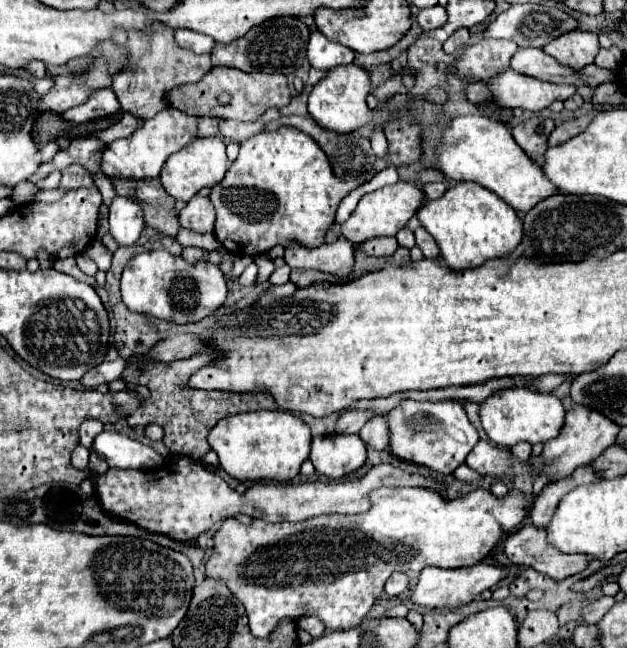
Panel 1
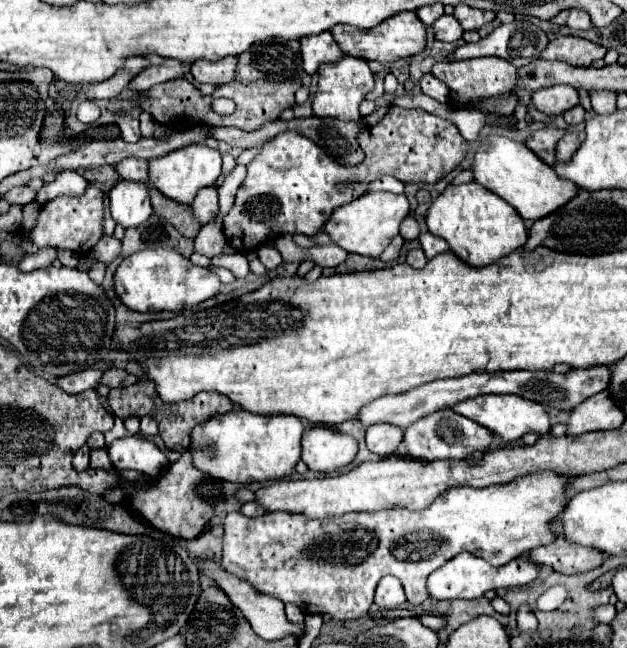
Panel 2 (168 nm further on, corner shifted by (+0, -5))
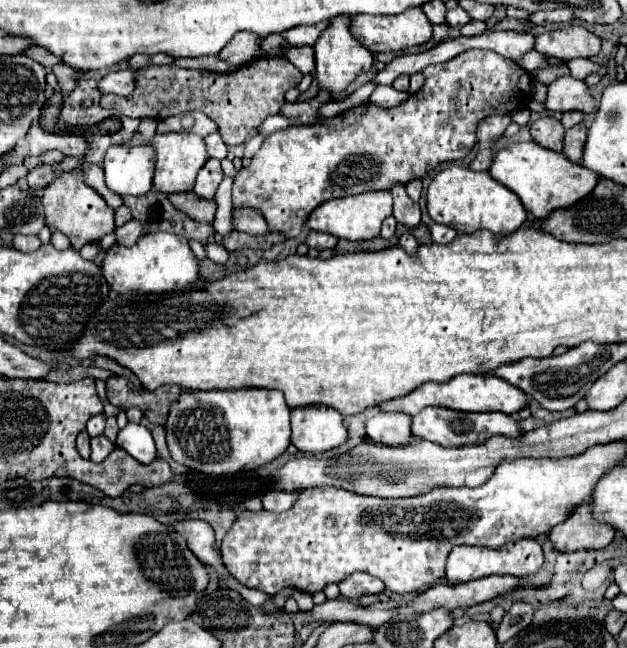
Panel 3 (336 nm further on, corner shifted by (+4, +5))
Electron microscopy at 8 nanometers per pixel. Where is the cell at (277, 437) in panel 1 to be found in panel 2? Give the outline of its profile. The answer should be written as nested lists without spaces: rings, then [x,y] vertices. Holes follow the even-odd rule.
[[[236,408],[196,426],[188,450],[194,456],[194,464],[218,480],[238,484],[278,480],[294,474],[302,454],[302,432],[304,426],[296,416],[262,416]]]

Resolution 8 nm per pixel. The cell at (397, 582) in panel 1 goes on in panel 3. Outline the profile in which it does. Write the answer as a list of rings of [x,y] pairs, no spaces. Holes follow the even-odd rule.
[[[364,572],[350,574],[350,578],[344,578],[344,582],[340,582],[338,588],[340,588],[340,594],[350,600],[356,600],[364,594],[382,594],[386,590],[386,586],[384,586],[384,582],[380,582],[380,578],[374,578]]]

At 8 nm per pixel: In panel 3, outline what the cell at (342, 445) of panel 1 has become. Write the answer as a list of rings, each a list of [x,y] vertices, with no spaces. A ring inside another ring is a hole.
[[[330,406],[292,408],[292,444],[302,452],[326,452],[346,442],[348,432],[340,412]]]

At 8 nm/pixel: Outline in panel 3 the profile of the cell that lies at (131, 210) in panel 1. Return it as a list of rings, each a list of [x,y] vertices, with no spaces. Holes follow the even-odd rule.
[[[140,120],[140,126],[136,130],[136,134],[126,140],[124,144],[116,144],[110,146],[106,150],[106,158],[104,158],[104,172],[106,172],[106,186],[124,196],[124,194],[132,194],[132,196],[142,196],[152,188],[152,178],[154,178],[154,166],[156,166],[156,150],[152,146],[152,138],[156,136],[156,120]]]

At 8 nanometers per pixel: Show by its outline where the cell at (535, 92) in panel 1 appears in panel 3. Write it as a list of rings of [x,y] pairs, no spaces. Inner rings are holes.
[[[562,76],[548,86],[546,108],[554,112],[578,110],[584,114],[596,114],[596,104],[588,86],[572,76]]]

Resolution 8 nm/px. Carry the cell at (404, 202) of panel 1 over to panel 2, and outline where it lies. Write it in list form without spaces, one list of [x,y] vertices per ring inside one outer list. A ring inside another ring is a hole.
[[[370,192],[356,198],[350,204],[344,204],[332,212],[330,220],[326,222],[324,230],[330,234],[334,244],[344,248],[346,252],[362,254],[378,258],[384,248],[390,244],[394,236],[398,236],[400,222],[410,214],[410,202],[406,194],[392,194],[392,192]]]

